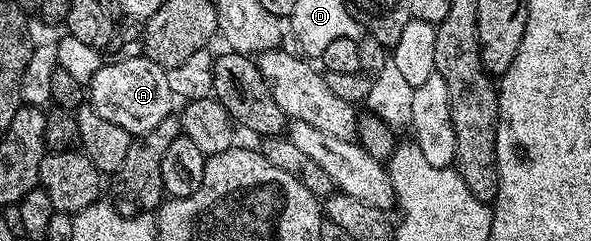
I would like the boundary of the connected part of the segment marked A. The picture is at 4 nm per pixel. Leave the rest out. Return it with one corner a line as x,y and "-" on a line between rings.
146,55
138,56
127,57
124,61
108,60
97,71
97,75
93,75
89,86
89,104
95,108
97,115
109,119
109,123
115,123
117,127
125,127
125,131
129,131
133,135
142,135
153,131
153,127
157,127
157,123
161,123
161,119
170,117
173,113
173,109
171,109
173,98
169,91
167,70
150,61

